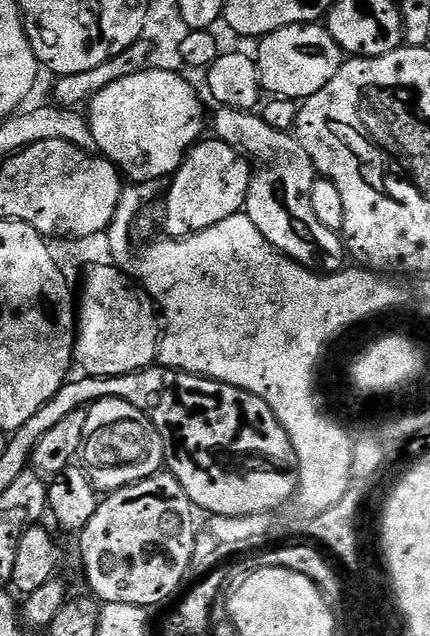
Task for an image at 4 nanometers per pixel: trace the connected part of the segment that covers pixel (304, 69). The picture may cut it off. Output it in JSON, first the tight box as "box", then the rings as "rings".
{"box":[255,23,346,101],"rings":[[[303,23],[283,27],[259,40],[260,55],[255,56],[256,68],[260,70],[260,86],[269,96],[307,101],[335,77],[346,61],[340,46],[330,37],[327,26]]]}

